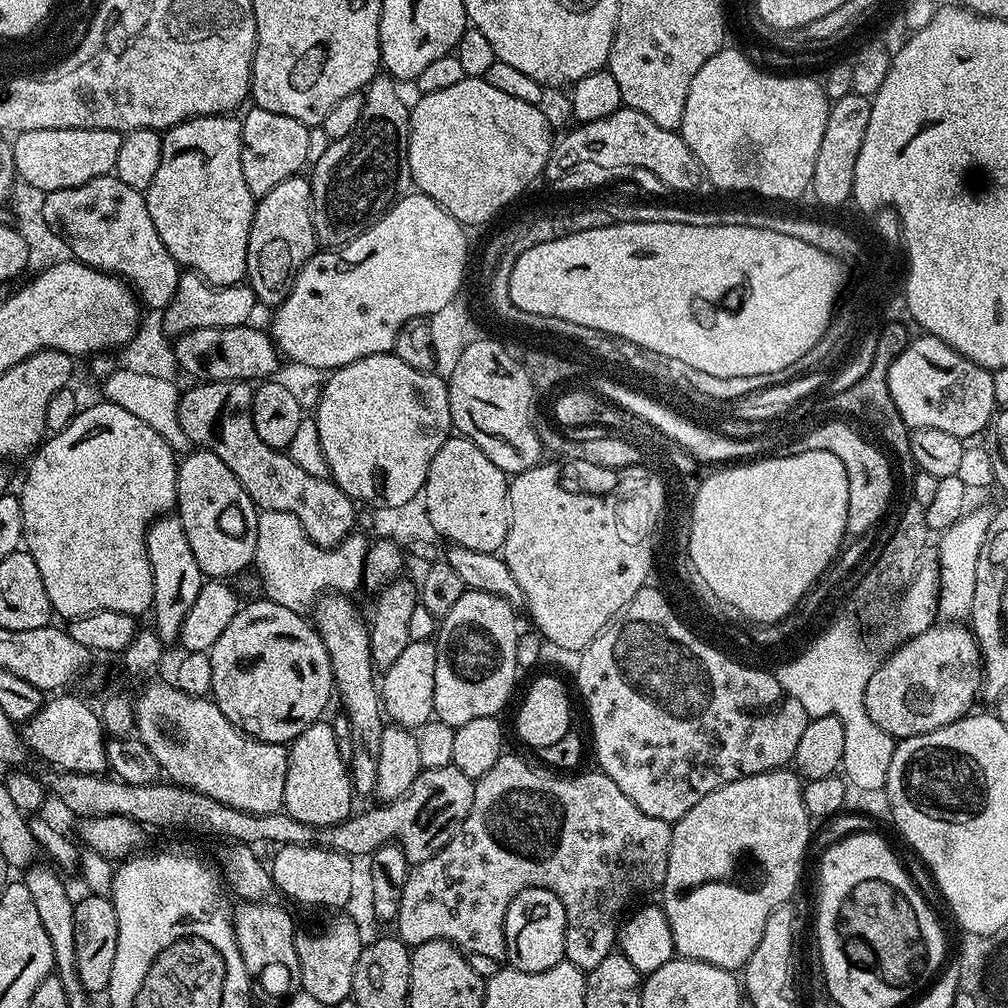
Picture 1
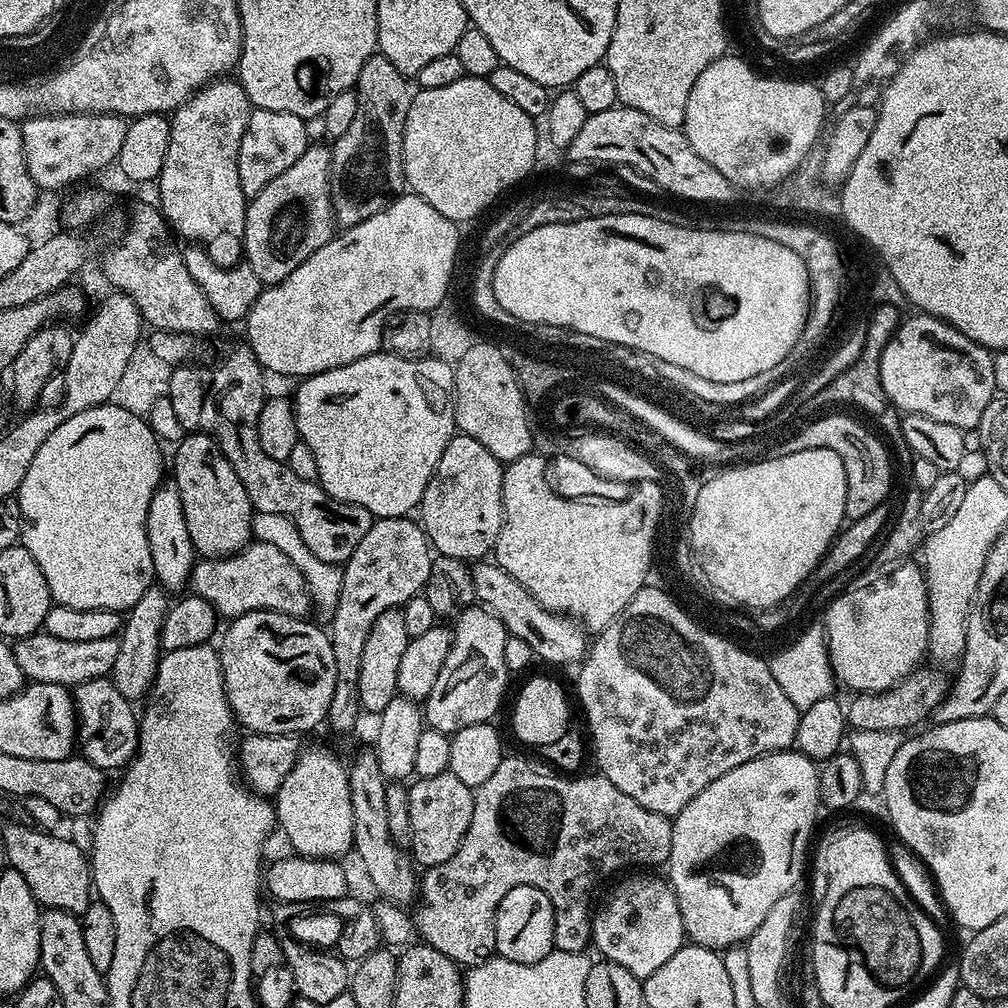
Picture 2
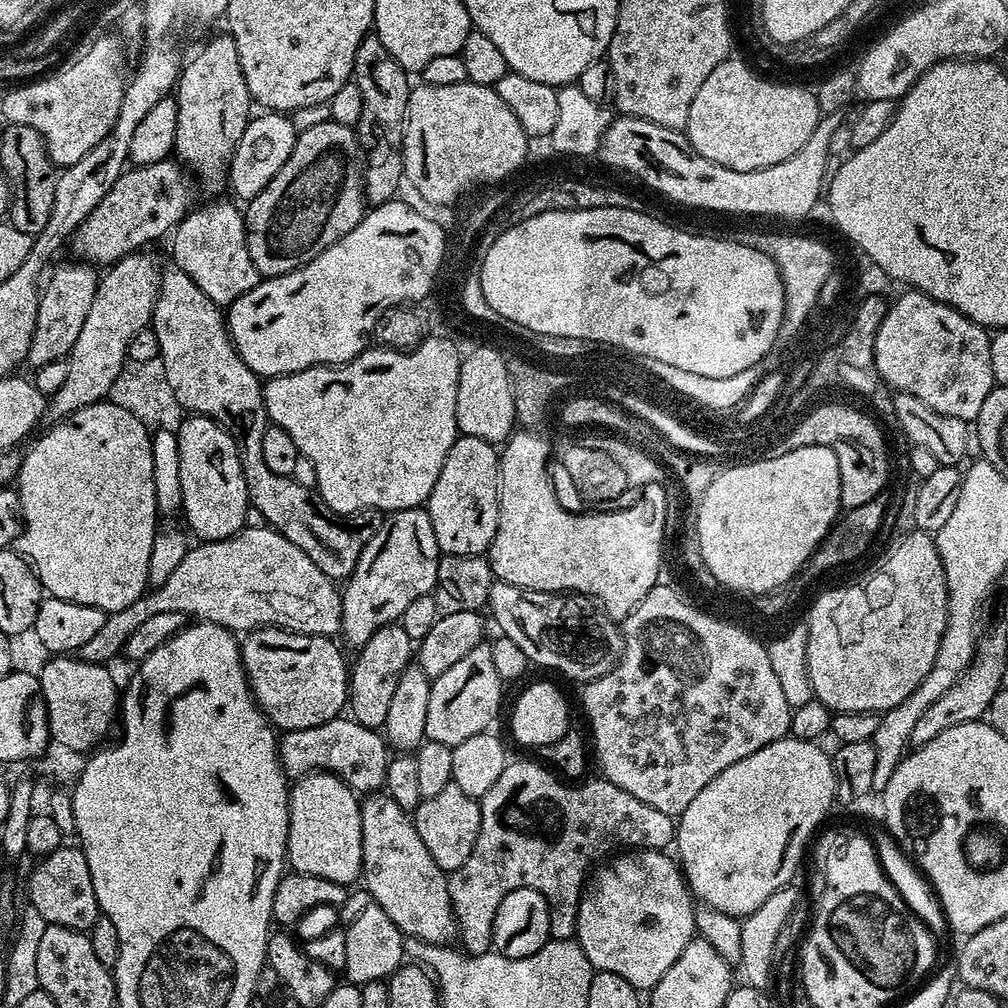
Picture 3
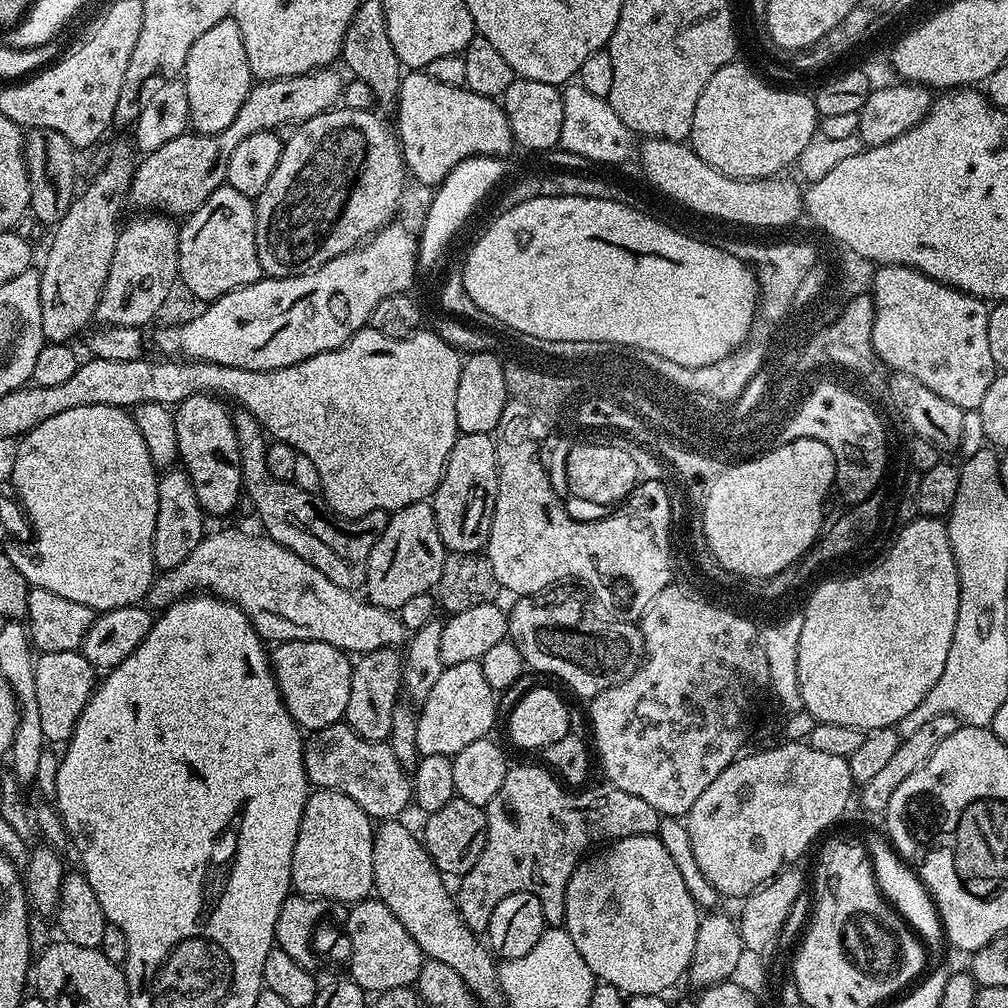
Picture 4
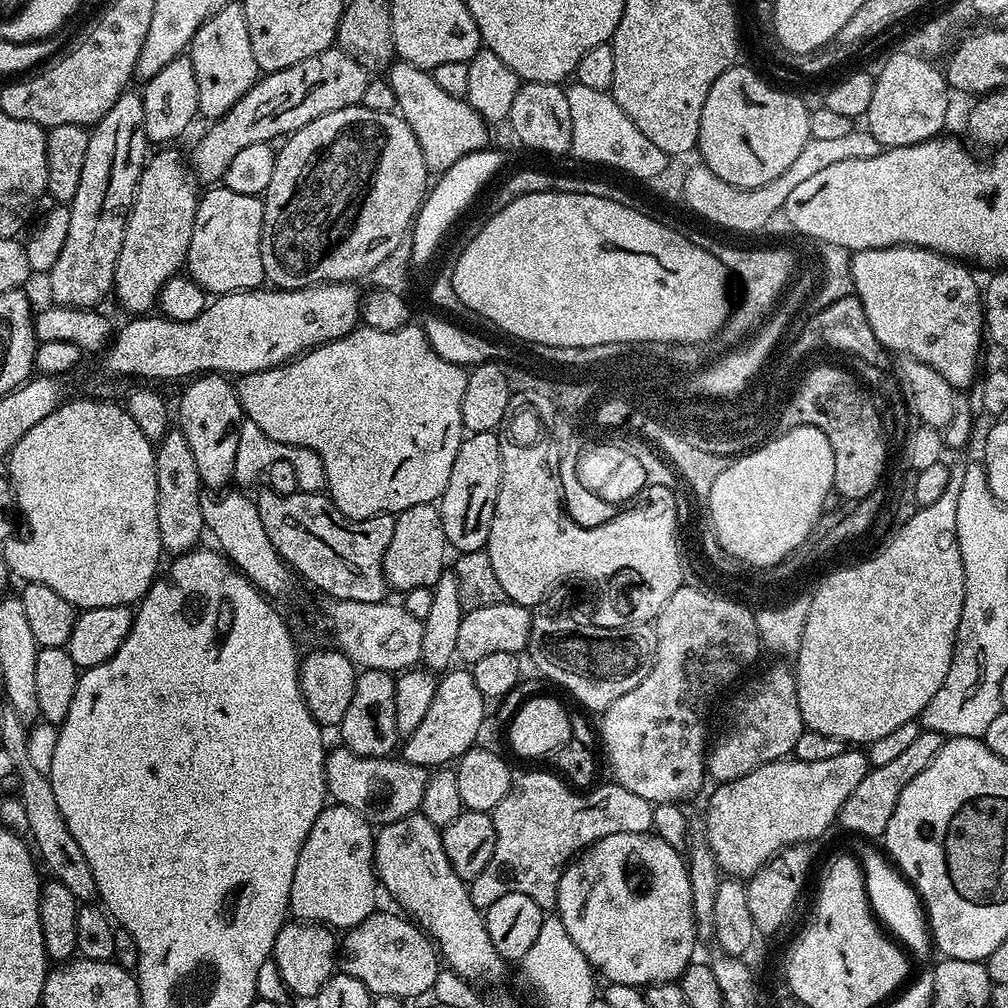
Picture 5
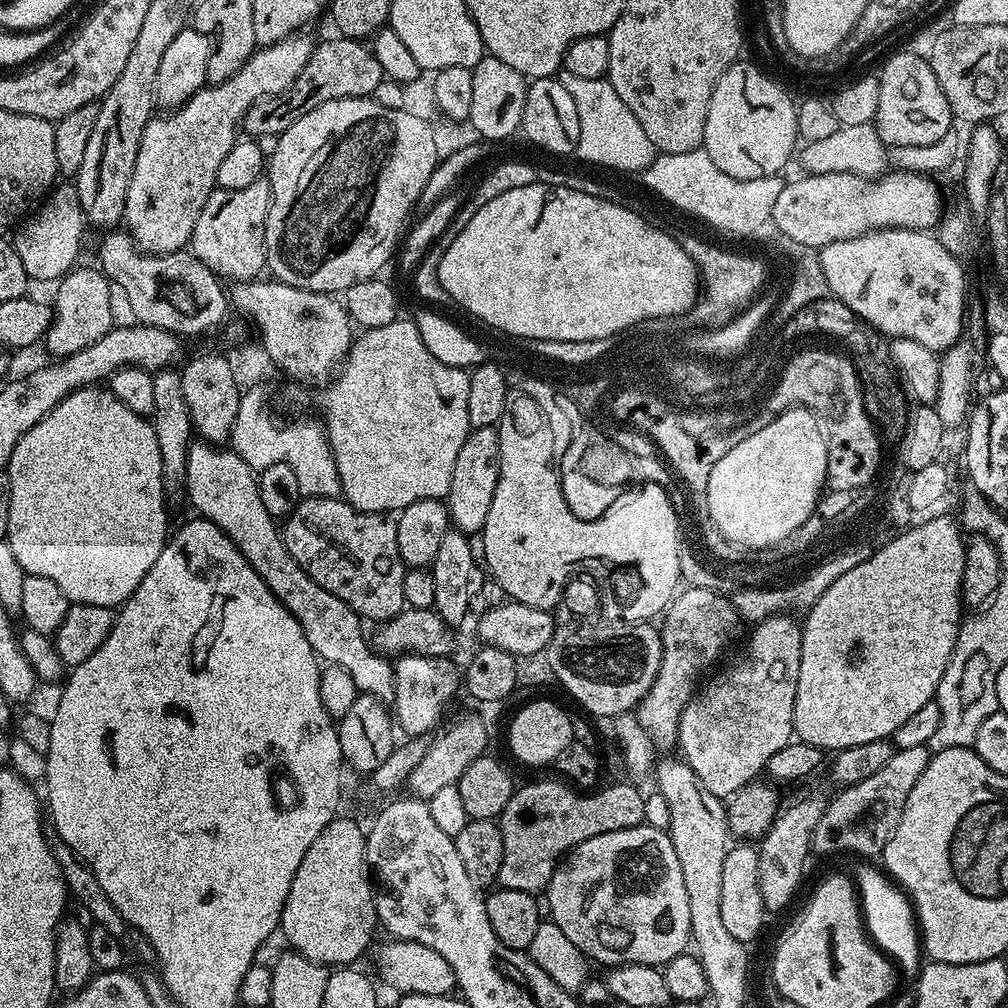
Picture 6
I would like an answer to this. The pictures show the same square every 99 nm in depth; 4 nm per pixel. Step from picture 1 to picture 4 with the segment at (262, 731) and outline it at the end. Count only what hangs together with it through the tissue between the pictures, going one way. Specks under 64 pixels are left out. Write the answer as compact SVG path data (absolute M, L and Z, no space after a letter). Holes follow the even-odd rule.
M285 640L277 643L273 648L276 649L271 649L270 652L272 675L276 678L276 685L280 691L280 697L284 700L286 710L290 718L294 718L296 725L302 730L314 733L320 728L341 723L346 710L346 702L350 702L350 682L354 664L349 653L338 650L321 640Z

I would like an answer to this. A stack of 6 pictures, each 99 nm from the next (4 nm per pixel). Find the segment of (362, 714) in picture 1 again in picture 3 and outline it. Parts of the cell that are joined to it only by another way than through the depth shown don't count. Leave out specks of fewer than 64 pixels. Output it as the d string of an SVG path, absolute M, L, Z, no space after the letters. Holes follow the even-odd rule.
M383 791L360 800L362 818L362 884L386 910L390 922L407 937L427 944L451 945L457 939L456 915L450 902L448 876L430 858L426 842L418 838L415 819L409 809L398 806Z

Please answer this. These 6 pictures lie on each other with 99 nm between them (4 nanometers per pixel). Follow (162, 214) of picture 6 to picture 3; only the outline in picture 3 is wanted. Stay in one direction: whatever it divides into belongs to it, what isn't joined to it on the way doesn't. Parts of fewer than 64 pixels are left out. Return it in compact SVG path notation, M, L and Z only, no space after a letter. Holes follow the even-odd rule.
M141 250L139 252L132 252L129 256L123 256L122 259L117 260L115 264L111 265L107 269L108 272L99 277L97 286L96 286L96 297L94 302L90 306L90 314L86 314L86 322L82 326L82 330L78 333L78 342L74 342L71 352L68 353L66 359L68 361L68 369L66 370L66 383L62 385L62 390L58 390L54 393L53 396L47 401L46 404L46 416L49 421L59 422L64 419L66 416L72 416L78 410L82 410L86 406L91 404L99 404L109 395L111 386L113 386L115 379L125 371L126 361L128 360L128 347L130 342L134 338L134 334L138 334L143 330L143 328L149 327L152 323L152 311L156 305L156 298L160 295L160 273L162 271L161 265L156 265L150 257L147 256L147 251Z

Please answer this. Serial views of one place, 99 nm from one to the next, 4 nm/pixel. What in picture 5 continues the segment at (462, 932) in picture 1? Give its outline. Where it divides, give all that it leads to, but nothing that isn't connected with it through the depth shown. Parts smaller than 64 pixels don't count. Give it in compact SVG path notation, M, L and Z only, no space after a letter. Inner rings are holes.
M528 772L525 776L517 775L512 781L512 788L506 794L506 798L502 798L502 802L498 802L498 806L490 814L496 831L494 854L490 854L490 862L486 862L486 870L482 870L482 874L475 876L468 884L468 893L476 908L487 910L505 894L526 894L534 898L534 902L538 902L540 908L555 909L558 882L565 868L572 863L577 854L610 834L652 832L654 805L646 798L633 794L615 782L607 782L608 784L602 785L601 788L596 786L591 790L577 790L565 783L559 775L548 772Z

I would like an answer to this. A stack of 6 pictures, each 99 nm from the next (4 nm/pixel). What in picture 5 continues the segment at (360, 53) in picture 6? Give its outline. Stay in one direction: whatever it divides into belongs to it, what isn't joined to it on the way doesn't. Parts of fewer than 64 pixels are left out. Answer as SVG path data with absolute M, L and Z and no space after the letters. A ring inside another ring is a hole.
M339 46L327 48L318 54L310 54L310 58L302 58L289 68L261 75L252 85L252 89L242 98L238 98L225 116L207 125L208 129L201 134L200 141L192 148L191 171L197 181L204 186L212 186L223 181L224 171L230 166L230 162L234 162L238 150L244 150L251 144L266 144L275 141L275 136L287 137L297 132L302 126L314 122L314 118L322 118L322 114L330 114L334 110L360 104L362 93L369 79L370 73L358 62L354 62L354 58L350 58L350 54L346 54Z

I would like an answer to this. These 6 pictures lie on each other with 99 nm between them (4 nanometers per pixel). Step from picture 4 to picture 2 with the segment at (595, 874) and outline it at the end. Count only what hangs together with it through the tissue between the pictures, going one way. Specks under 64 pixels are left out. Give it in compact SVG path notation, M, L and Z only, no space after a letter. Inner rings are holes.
M632 874L624 880L612 892L612 897L604 905L595 909L592 917L591 943L601 953L603 959L614 962L618 966L626 966L630 974L646 978L658 970L658 966L670 962L679 948L686 943L684 923L682 922L682 910L678 910L678 898L674 894L671 884L663 875L656 874Z

